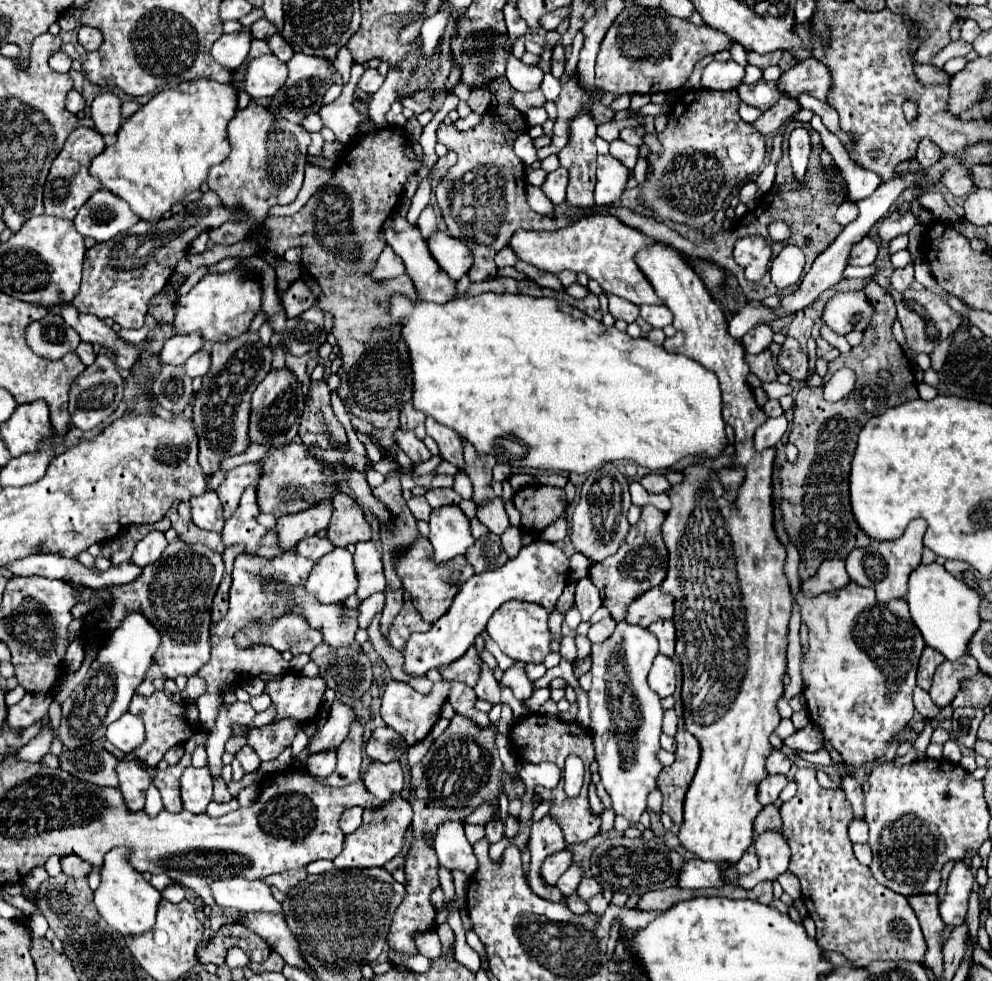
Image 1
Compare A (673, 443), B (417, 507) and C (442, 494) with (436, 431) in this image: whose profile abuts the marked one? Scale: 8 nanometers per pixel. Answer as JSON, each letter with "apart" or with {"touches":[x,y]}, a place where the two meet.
{"A":{"touches":[445,425]},"B":"apart","C":"apart"}

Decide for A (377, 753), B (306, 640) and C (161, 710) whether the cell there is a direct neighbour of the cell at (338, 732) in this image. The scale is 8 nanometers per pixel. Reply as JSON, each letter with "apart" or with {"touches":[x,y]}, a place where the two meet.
{"A":"apart","B":"apart","C":"apart"}

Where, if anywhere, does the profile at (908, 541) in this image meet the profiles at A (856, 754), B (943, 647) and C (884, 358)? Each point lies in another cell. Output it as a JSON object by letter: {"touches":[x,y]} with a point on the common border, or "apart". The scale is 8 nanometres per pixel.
{"A":{"touches":[874,593]},"B":{"touches":[908,580]},"C":{"touches":[857,548]}}

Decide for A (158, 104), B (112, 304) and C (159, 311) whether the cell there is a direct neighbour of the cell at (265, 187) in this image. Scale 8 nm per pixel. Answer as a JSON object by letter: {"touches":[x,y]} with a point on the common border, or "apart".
{"A":{"touches":[229,146]},"B":{"touches":[224,204]},"C":"apart"}

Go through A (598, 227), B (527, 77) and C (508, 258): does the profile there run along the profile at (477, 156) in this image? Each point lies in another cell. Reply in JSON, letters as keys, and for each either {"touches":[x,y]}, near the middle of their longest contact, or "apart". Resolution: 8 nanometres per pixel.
{"A":{"touches":[541,230]},"B":{"touches":[508,82]},"C":{"touches":[495,256]}}

